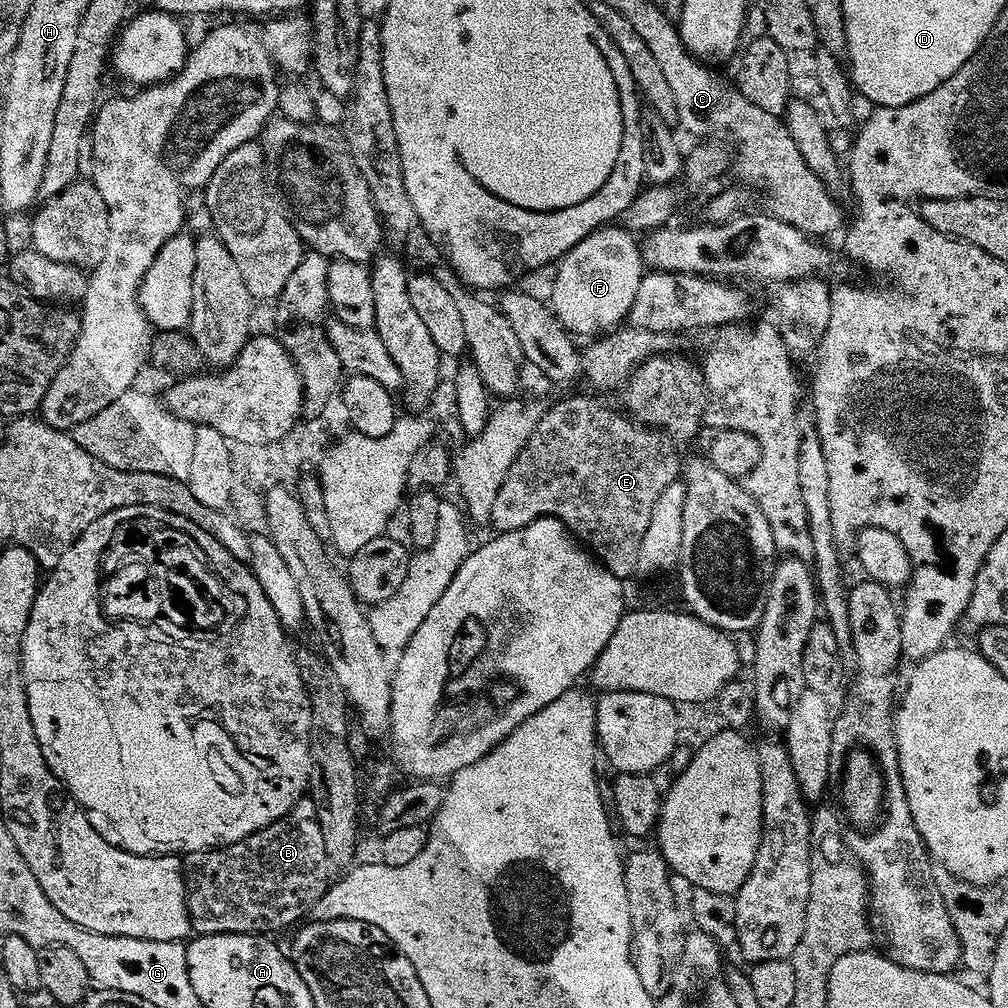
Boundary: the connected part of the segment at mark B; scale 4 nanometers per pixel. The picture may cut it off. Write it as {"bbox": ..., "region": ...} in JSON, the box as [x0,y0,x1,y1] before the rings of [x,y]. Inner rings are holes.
{"bbox":[182,798,330,937],"region":[[[311,798],[299,800],[288,815],[242,842],[183,857],[182,867],[188,891],[188,913],[192,915],[192,930],[197,937],[228,934],[262,936],[284,932],[287,928],[295,929],[312,908],[318,906],[322,894],[326,894],[330,887],[330,861],[320,818]]]}

